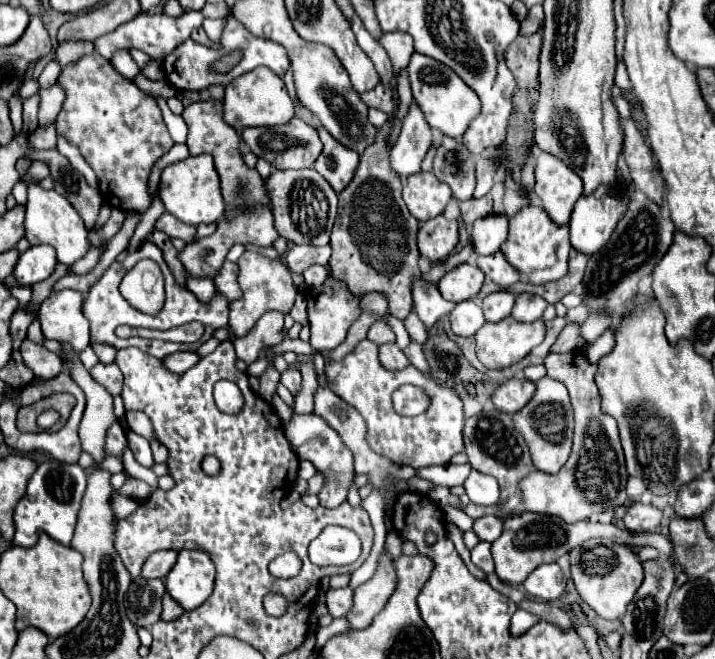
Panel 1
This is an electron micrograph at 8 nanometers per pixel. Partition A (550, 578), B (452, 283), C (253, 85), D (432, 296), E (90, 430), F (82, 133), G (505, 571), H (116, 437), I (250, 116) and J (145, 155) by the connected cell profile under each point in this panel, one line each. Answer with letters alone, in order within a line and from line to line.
A
B
C I
D
E
F J
G
H

